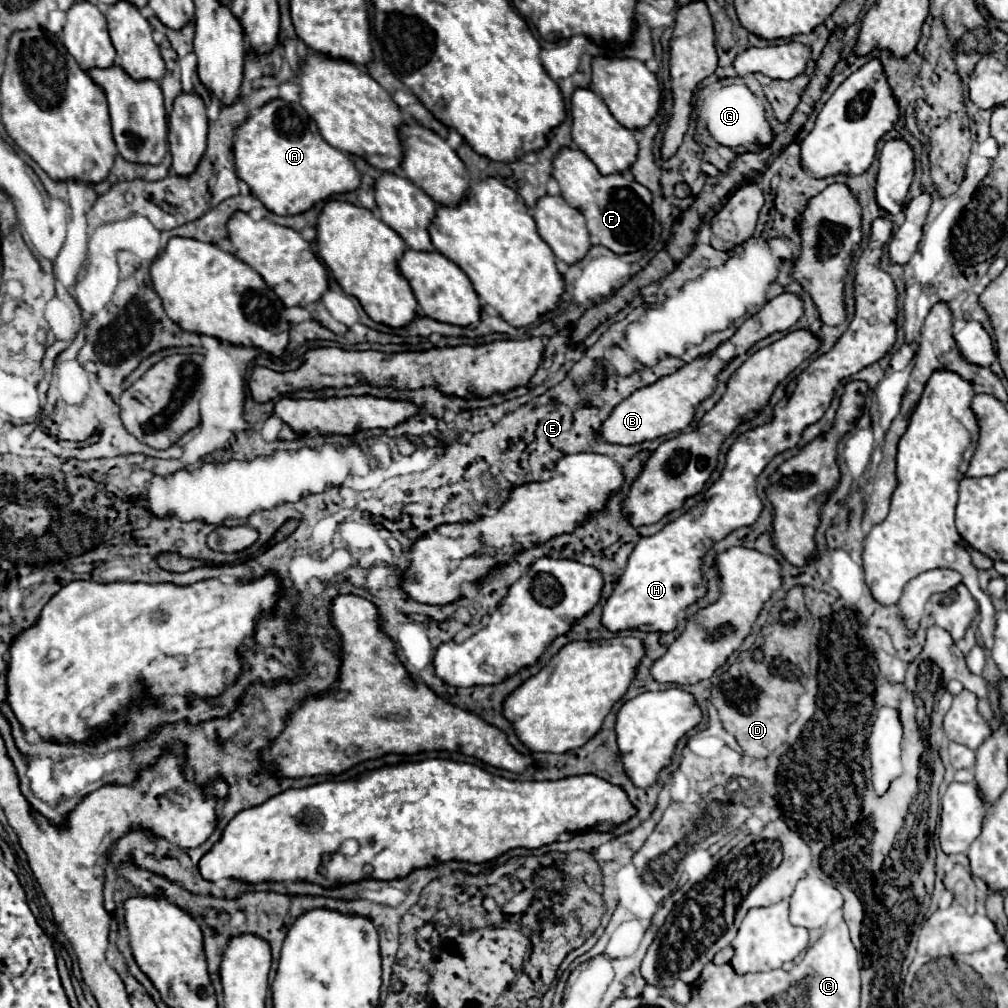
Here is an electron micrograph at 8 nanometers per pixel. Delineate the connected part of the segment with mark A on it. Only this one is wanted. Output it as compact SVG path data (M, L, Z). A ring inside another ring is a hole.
M273 99L257 115L251 115L235 129L235 169L251 193L277 215L297 215L333 193L347 193L359 187L361 175L353 161L331 147L317 133L313 119L299 103Z

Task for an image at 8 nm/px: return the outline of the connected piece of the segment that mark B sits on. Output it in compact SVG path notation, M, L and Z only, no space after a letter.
M714 354L708 357L697 357L691 363L683 365L673 375L661 377L653 385L635 391L631 397L621 401L611 411L611 415L601 423L601 429L597 431L597 439L605 443L617 443L617 445L635 445L647 439L663 437L671 431L685 429L693 421L695 407L713 393L715 375L718 375L726 365L726 362Z

